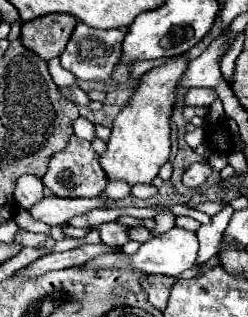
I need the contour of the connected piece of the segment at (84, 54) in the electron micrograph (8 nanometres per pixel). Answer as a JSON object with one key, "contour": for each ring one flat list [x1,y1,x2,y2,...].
{"contour":[[78,23,72,37,70,37,68,47,60,55,60,63,62,63,64,69,74,73,82,81,98,81,98,83,112,81,114,69,116,69,116,65,120,63,120,57,122,57,124,37,126,37,126,33,122,29,100,31,100,29,88,27,86,23]]}

